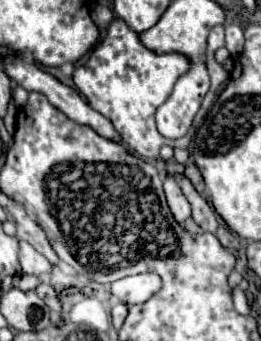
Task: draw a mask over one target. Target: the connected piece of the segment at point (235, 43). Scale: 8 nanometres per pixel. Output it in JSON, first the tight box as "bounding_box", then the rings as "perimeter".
{"bounding_box":[225,24,243,58],"perimeter":[[[239,24],[225,26],[225,48],[229,50],[231,58],[237,58],[243,50],[243,28]]]}

